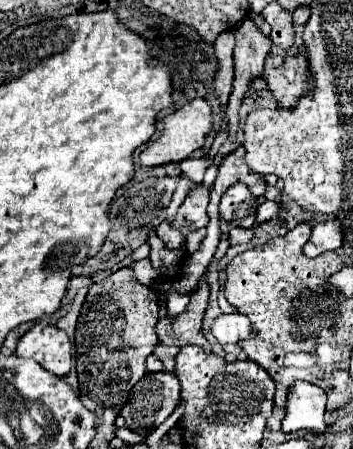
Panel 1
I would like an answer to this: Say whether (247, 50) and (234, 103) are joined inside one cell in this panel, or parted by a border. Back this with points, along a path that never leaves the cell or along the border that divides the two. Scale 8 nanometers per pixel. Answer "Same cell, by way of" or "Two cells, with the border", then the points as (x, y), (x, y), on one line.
Same cell, by way of (242, 77)

